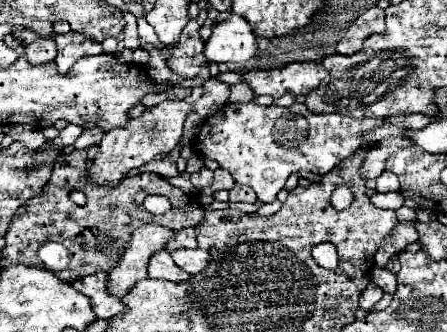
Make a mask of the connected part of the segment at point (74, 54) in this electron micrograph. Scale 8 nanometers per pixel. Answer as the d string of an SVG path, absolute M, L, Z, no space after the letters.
M72 31L68 35L54 35L54 41L58 45L58 55L56 55L54 63L60 73L70 71L78 59L102 53L100 43L94 43L88 37L72 33Z

